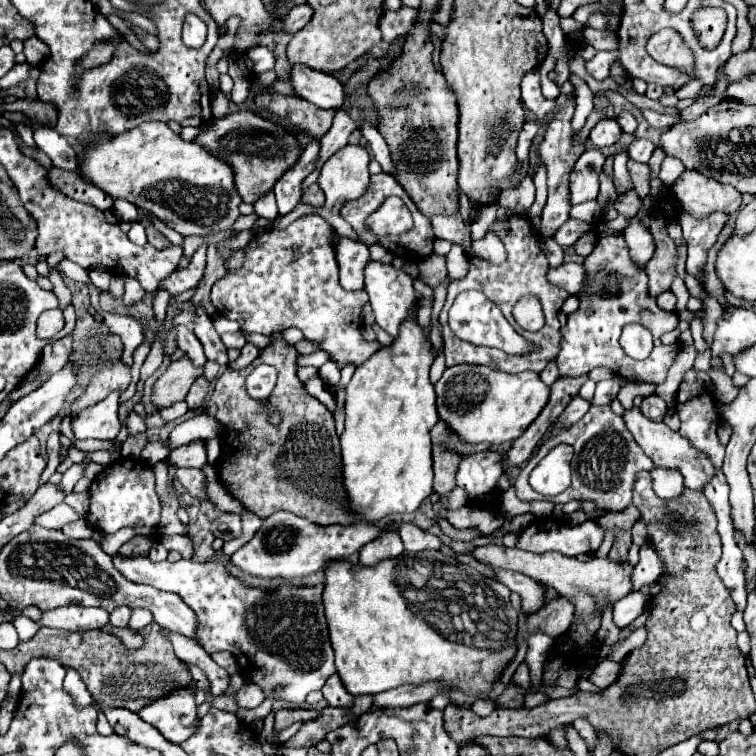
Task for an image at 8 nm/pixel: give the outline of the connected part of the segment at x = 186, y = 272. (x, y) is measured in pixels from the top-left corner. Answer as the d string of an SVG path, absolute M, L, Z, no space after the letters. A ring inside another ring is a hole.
M203 244L195 254L193 260L187 268L177 268L173 274L169 274L163 282L159 282L159 288L167 290L169 294L179 294L183 290L189 290L195 286L195 282L201 280L203 270L205 270L205 260L207 260L207 246Z

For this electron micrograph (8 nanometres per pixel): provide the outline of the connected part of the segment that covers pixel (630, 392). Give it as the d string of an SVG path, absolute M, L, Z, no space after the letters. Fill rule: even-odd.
M628 382L618 393L617 399L624 409L628 410L634 406L634 398L640 396L646 398L655 393L656 385L648 383Z

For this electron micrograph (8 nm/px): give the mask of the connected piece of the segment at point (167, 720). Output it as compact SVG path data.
M193 686L171 690L171 694L157 698L139 710L139 716L155 726L169 742L185 742L199 726Z

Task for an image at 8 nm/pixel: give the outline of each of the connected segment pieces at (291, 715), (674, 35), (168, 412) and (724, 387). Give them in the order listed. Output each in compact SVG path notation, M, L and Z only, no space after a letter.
M281 708L281 710L277 710L275 712L275 728L273 728L275 738L277 738L277 734L281 730L285 730L287 726L291 726L293 722L299 722L299 720L301 722L307 722L309 718L315 718L315 716L319 716L317 710L303 710L303 708L293 708L293 710Z
M663 28L647 42L647 52L661 64L683 70L683 74L691 74L695 70L695 58L687 42L683 42L681 34L671 28Z
M177 402L177 404L173 404L173 406L167 406L167 408L161 408L159 410L159 414L163 416L163 420L165 422L171 422L171 420L177 420L177 418L181 418L181 416L185 416L187 414L187 404L185 402Z
M711 370L709 376L711 376L713 384L715 384L717 400L723 402L723 404L731 404L735 400L735 396L739 394L739 388L731 382L731 378L723 370Z

